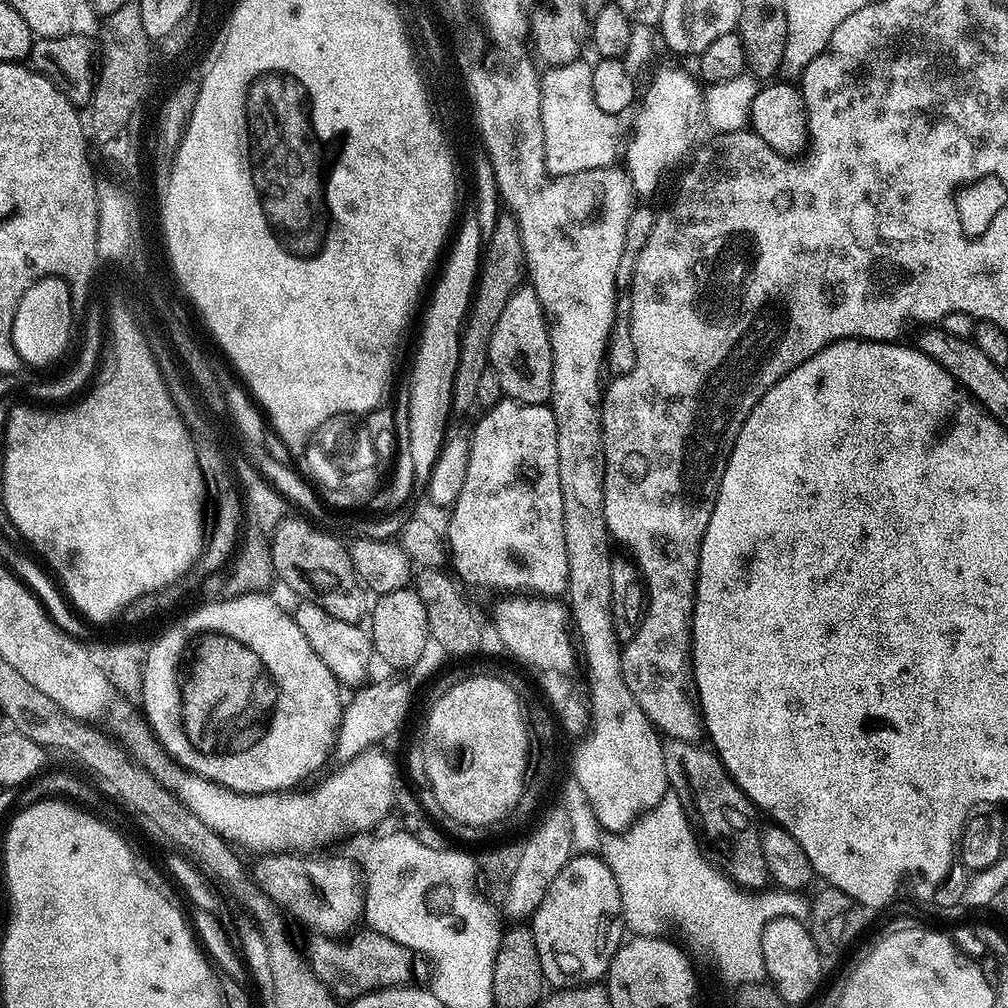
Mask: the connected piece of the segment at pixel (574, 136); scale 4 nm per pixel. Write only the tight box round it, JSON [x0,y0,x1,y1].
[540,58,622,176]

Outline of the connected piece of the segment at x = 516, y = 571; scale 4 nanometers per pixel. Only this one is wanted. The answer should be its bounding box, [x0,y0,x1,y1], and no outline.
[446,399,568,598]

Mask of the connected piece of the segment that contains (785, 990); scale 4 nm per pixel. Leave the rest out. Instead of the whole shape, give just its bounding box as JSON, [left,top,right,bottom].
[762,918,824,1006]

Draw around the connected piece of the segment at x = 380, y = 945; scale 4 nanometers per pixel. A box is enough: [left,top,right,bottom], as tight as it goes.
[306,926,413,1002]

